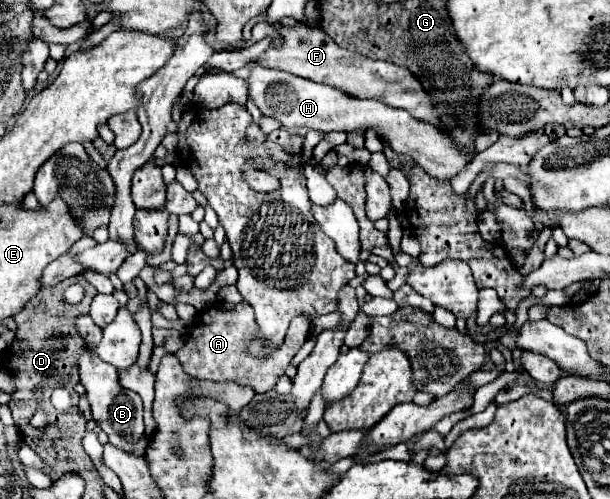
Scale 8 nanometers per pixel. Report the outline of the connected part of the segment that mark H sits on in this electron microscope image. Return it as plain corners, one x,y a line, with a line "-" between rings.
249,63
247,69
251,73
247,79
249,99
255,101
255,105
261,109
263,115
279,119
281,125
289,131
317,129
323,133
329,133
329,131
349,133
357,129
367,131
369,127
373,127
383,141
389,141
395,153
413,157
417,165
421,165
421,169
425,169
429,175
437,179
453,179
471,163
471,157
459,151
451,137
447,137
435,125
415,119
411,113
403,109
389,107
375,99
357,99
343,93
341,89
315,83
297,75
287,75
285,71
267,69
257,63

